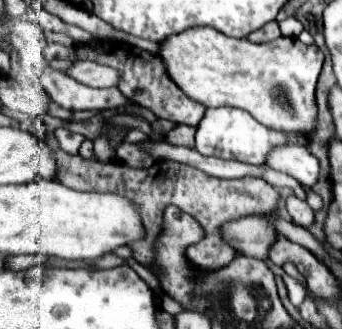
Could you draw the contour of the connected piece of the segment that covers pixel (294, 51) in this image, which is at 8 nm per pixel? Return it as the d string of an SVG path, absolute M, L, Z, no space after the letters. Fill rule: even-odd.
M193 27L169 37L169 41L161 41L159 57L165 61L173 83L185 91L187 97L193 97L205 107L239 107L251 113L259 123L277 131L315 131L315 83L323 65L323 53L317 45L305 45L297 37L251 43L249 39L225 37L209 27ZM273 89L287 93L293 111L277 103Z

